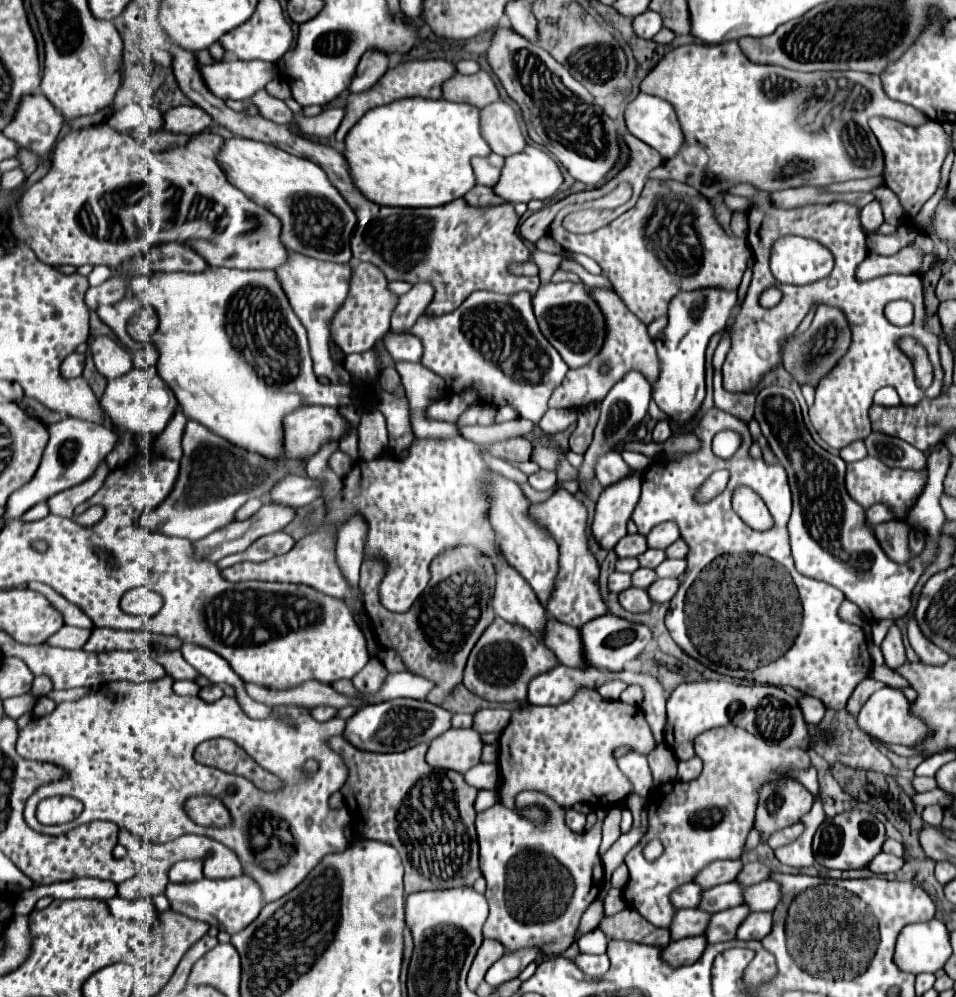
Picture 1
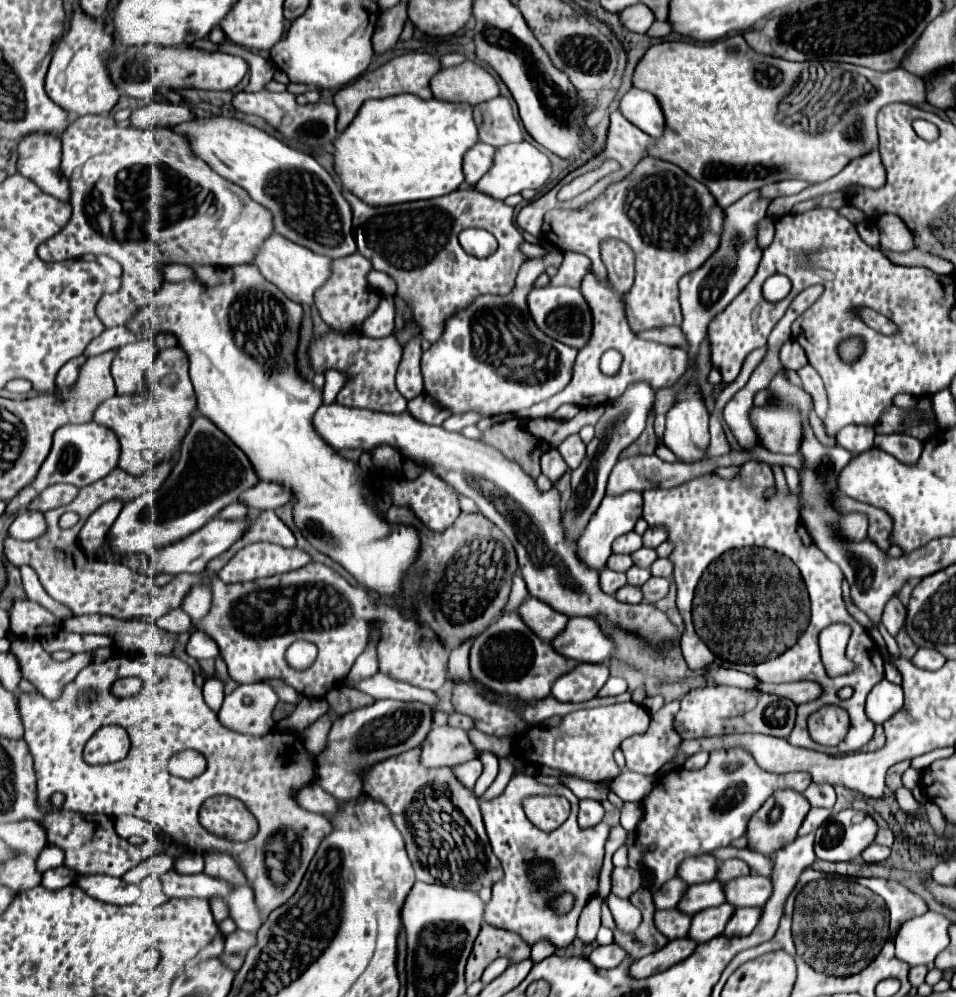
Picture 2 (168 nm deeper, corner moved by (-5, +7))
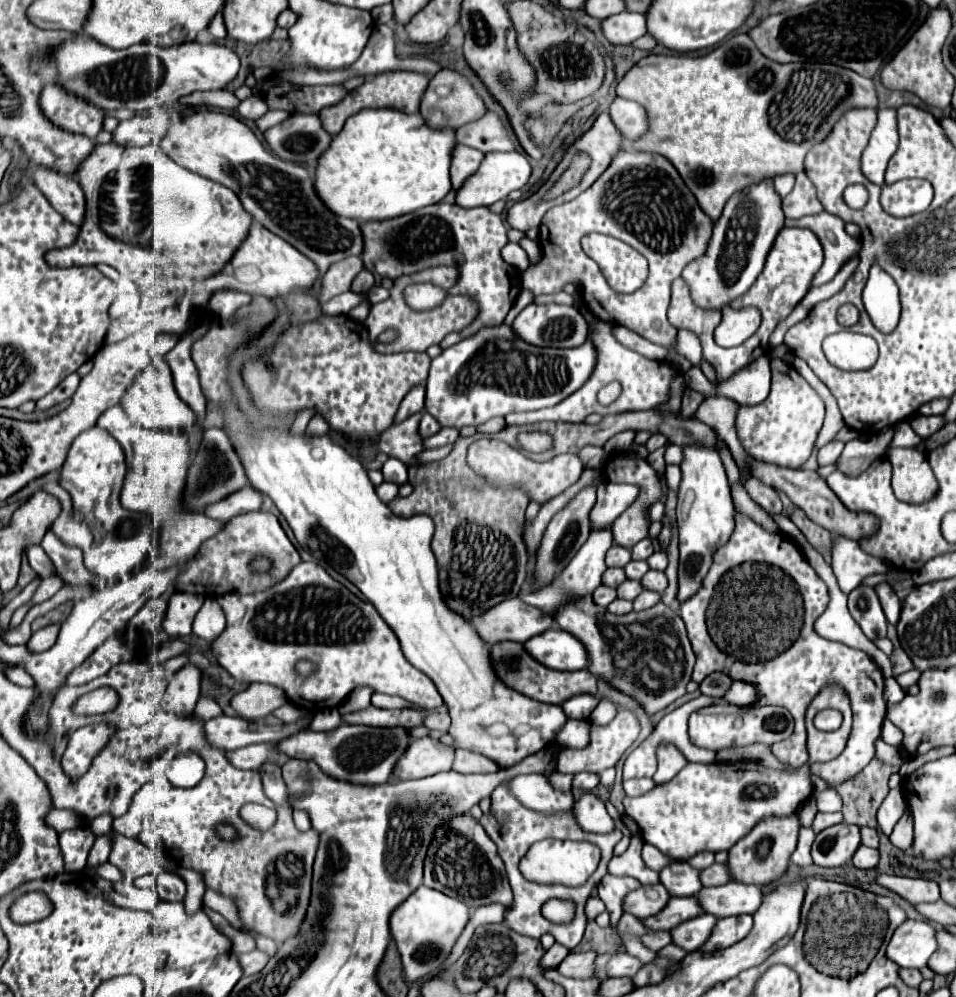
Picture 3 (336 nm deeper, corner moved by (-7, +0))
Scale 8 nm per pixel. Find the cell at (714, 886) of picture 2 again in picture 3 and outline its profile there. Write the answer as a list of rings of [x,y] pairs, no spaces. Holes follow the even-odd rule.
[[[671,897],[669,903],[663,907],[663,911],[659,911],[653,917],[641,919],[641,923],[649,931],[671,931],[679,923],[683,923],[687,919],[693,919],[695,915],[701,915],[701,913],[703,913],[703,909],[699,909],[699,903],[697,903],[695,897],[691,897],[691,899]]]

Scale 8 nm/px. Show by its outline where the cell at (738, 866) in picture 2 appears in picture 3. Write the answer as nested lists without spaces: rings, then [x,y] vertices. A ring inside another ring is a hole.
[[[713,863],[711,867],[703,869],[703,871],[699,873],[699,879],[701,879],[701,885],[703,885],[703,887],[723,885],[723,883],[729,883],[729,881],[731,881],[725,863]]]

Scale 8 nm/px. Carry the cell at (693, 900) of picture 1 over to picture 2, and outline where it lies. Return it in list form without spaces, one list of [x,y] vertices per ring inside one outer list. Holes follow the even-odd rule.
[[[673,878],[669,882],[665,882],[661,886],[659,892],[653,894],[653,902],[655,902],[655,908],[661,910],[661,908],[675,908],[679,904],[679,900],[683,898],[687,890],[687,884],[679,878]]]

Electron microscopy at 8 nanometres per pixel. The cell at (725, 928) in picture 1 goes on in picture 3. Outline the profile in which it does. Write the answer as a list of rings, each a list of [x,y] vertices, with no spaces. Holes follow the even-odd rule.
[[[707,913],[697,915],[695,919],[687,919],[687,923],[679,923],[679,927],[671,931],[673,945],[685,949],[687,953],[699,949],[711,935],[715,923],[717,923],[717,917],[707,915]]]

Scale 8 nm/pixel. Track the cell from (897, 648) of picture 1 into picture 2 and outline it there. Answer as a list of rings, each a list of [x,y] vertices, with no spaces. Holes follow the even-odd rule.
[[[899,598],[889,600],[889,604],[885,606],[885,612],[883,612],[881,622],[885,624],[885,628],[889,630],[891,636],[897,636],[897,632],[903,628],[903,624],[905,624],[905,614],[907,614],[907,610],[905,610],[905,606],[899,602]]]

